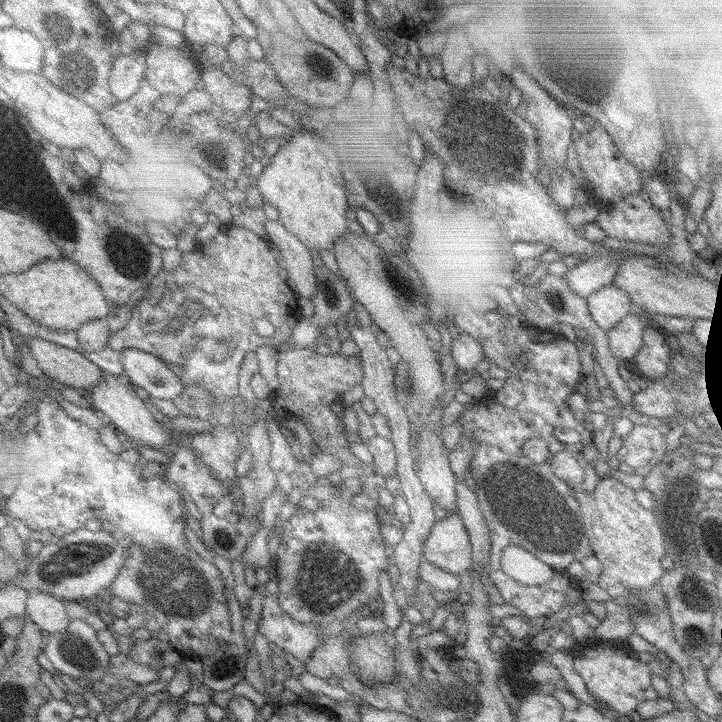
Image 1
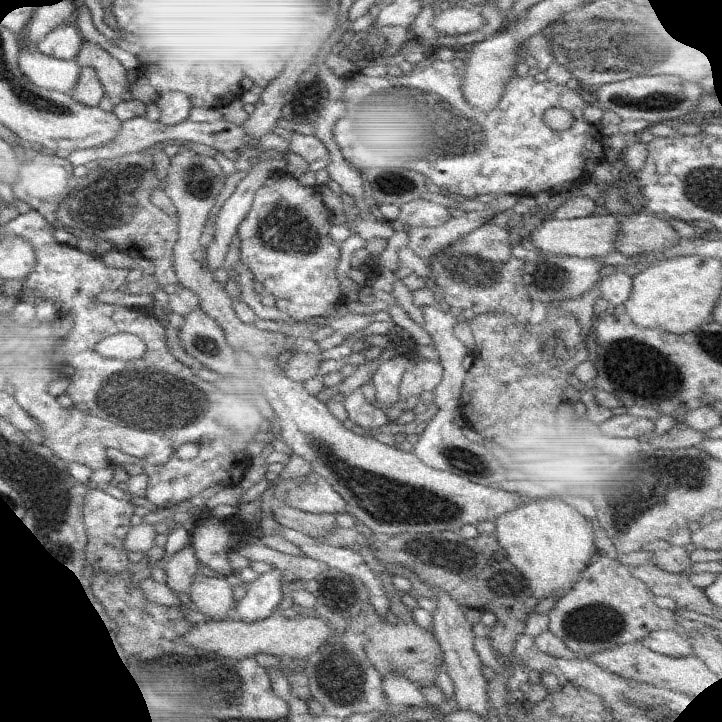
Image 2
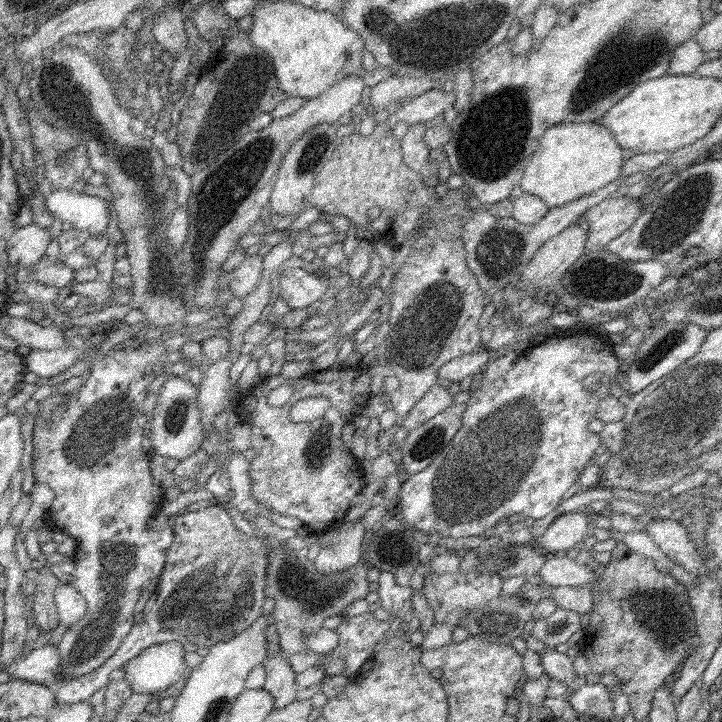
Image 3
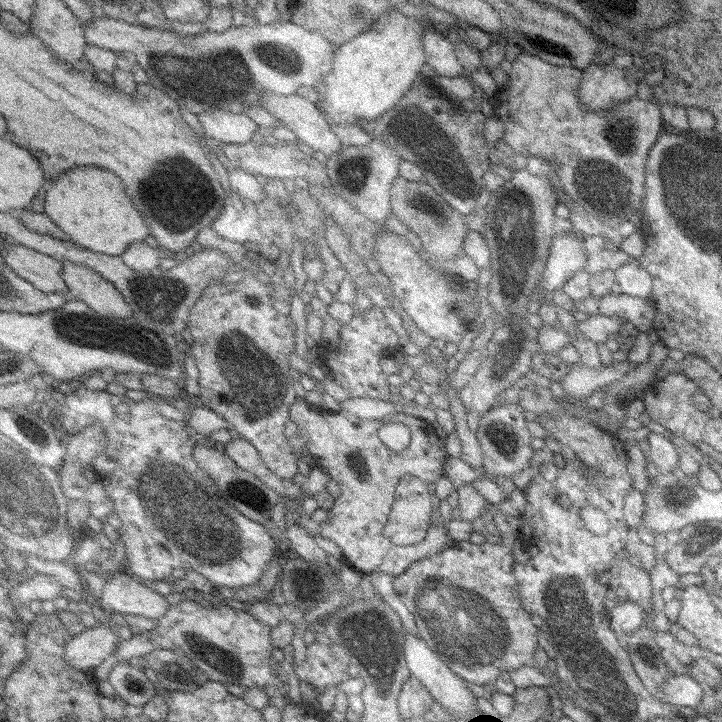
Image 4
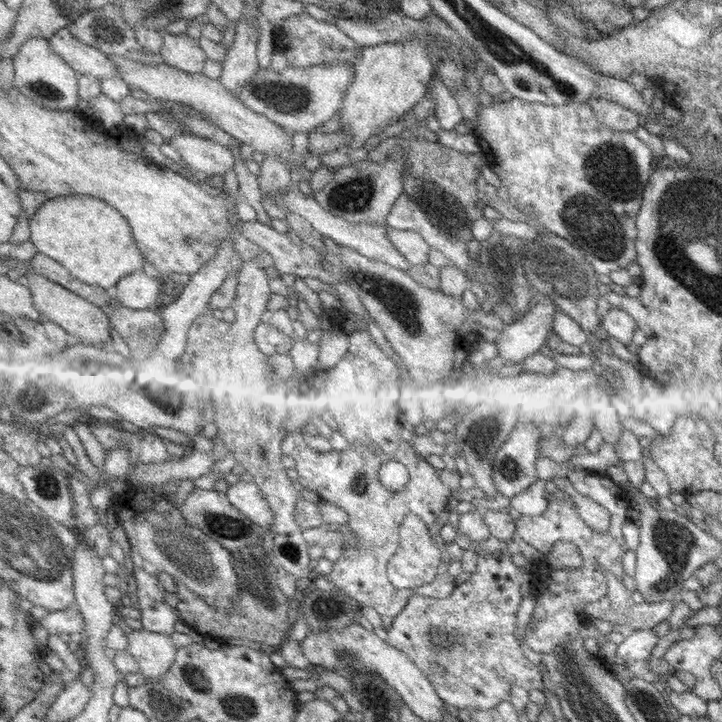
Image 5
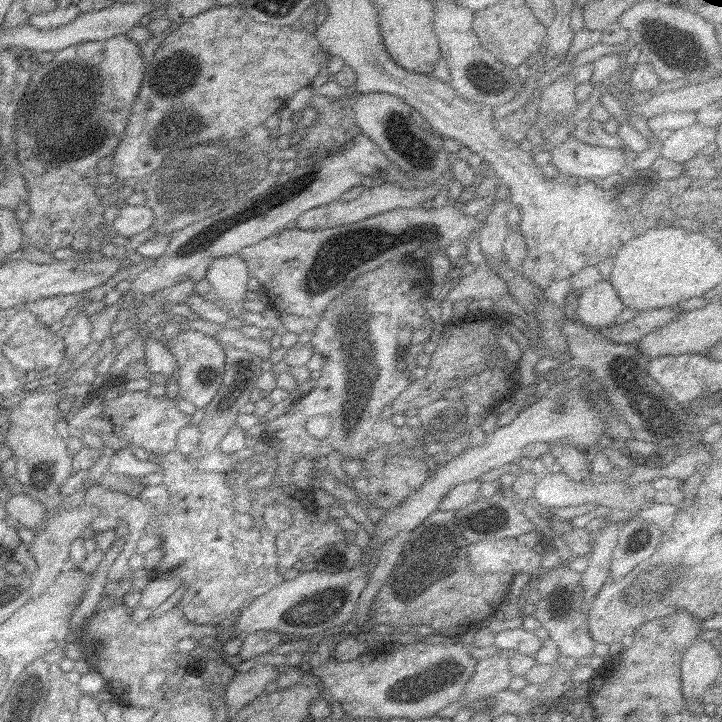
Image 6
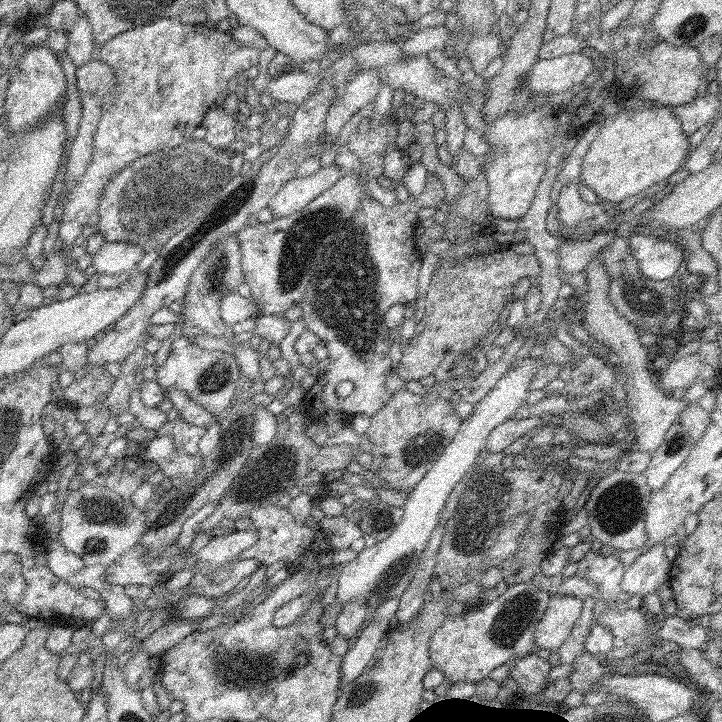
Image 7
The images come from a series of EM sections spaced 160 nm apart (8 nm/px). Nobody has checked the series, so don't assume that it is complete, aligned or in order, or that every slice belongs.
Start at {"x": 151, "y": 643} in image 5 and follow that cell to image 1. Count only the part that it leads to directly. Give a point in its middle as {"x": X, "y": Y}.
{"x": 49, "y": 612}

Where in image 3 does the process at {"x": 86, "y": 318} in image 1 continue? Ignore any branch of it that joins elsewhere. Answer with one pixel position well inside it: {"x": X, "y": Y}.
{"x": 573, "y": 159}

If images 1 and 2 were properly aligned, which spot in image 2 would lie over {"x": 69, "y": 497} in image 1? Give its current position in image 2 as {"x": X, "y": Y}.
{"x": 530, "y": 132}

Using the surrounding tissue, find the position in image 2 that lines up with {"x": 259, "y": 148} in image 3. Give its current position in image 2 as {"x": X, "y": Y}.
{"x": 454, "y": 511}

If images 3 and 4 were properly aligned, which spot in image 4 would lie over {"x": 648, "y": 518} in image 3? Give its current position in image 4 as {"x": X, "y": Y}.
{"x": 37, "y": 578}

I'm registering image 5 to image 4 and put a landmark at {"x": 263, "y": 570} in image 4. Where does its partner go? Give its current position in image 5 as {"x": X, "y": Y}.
{"x": 267, "y": 610}

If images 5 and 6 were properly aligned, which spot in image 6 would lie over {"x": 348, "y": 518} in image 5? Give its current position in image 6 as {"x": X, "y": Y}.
{"x": 348, "y": 478}

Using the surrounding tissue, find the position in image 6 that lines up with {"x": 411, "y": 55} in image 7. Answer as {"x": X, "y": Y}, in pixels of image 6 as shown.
{"x": 484, "y": 106}

